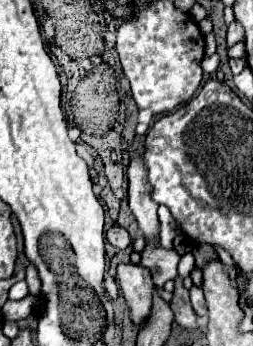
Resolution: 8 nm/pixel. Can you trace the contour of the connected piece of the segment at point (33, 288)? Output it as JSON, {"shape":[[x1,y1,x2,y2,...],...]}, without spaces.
{"shape":[[28,264,26,268,26,284,28,284,28,292,38,296,40,294,40,278,38,278,38,272,32,264]]}

